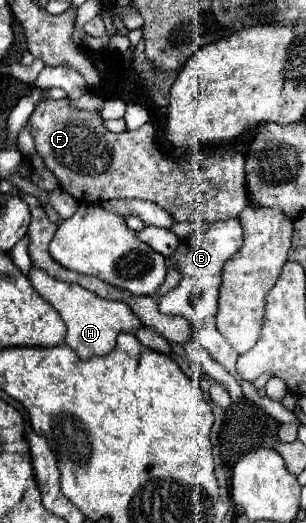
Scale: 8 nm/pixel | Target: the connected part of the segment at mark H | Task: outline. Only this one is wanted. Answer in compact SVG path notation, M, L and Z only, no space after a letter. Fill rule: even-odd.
M32 266L30 268L30 282L34 284L36 292L50 302L58 314L62 316L64 324L66 324L66 340L82 360L92 358L92 356L104 356L108 354L114 344L116 344L116 336L118 332L136 332L140 326L138 316L124 304L124 302L116 302L116 300L106 300L96 296L90 290L84 290L80 284L68 284L68 282L60 282L52 276L48 276L44 270Z

